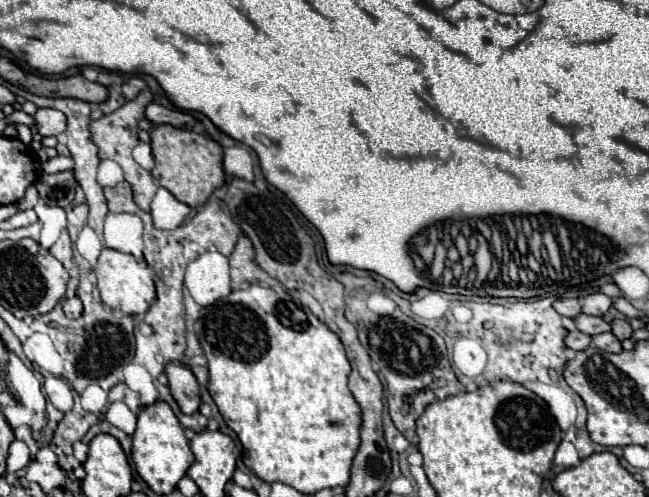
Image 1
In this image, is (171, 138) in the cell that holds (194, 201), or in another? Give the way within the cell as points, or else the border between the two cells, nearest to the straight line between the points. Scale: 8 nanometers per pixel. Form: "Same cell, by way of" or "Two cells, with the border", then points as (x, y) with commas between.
Same cell, by way of (187, 185)

